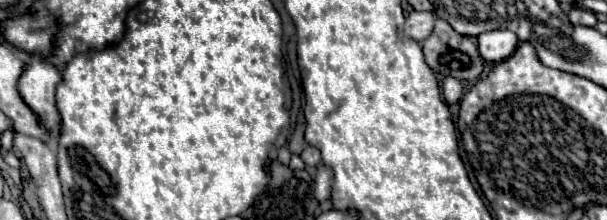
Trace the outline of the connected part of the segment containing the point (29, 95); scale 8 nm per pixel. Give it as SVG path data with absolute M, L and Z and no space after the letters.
M32 56L18 82L18 90L24 102L38 114L40 122L52 132L58 132L60 126L60 116L54 104L54 90L60 78L62 74L56 66L40 60L38 56Z

